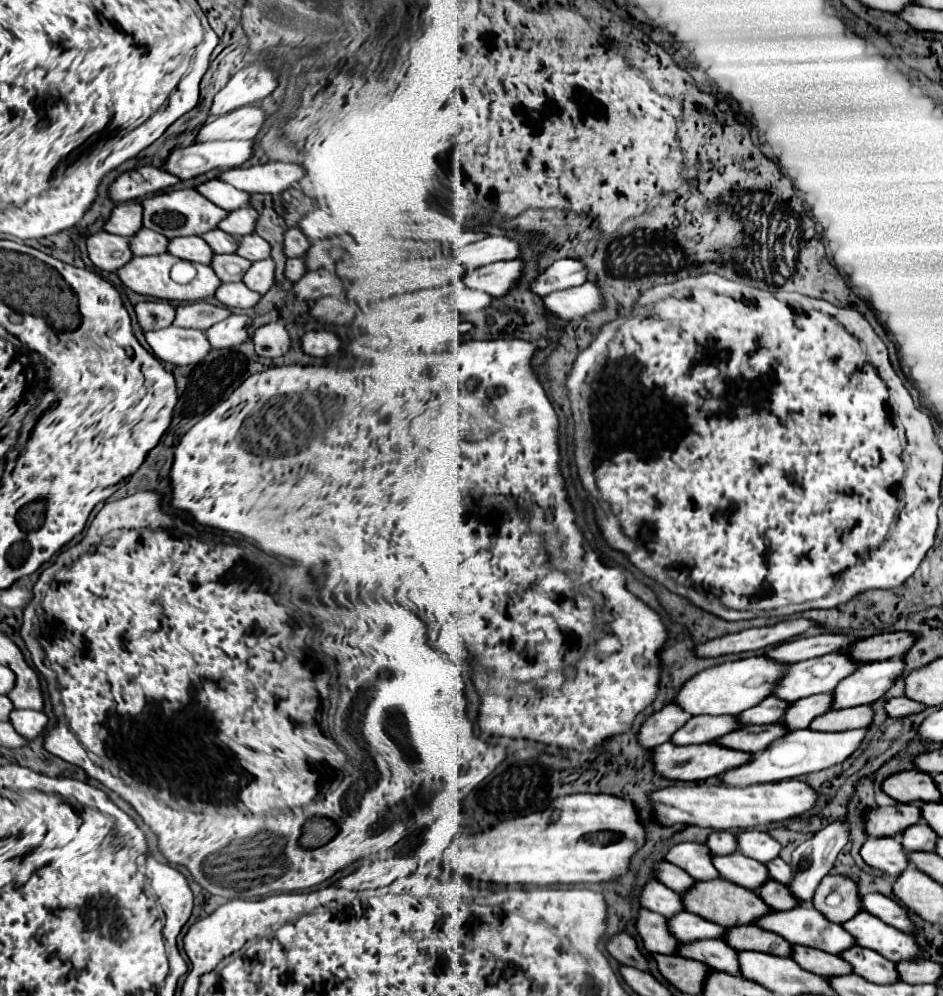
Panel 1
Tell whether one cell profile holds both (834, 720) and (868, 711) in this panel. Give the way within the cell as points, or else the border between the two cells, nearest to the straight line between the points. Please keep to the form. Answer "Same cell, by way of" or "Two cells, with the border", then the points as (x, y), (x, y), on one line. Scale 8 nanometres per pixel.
Same cell, by way of (851, 717)

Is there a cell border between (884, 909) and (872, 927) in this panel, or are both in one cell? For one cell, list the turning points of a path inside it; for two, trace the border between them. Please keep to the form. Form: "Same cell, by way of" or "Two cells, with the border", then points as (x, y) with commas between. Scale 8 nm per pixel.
Two cells, with the border (864, 911), (869, 912), (872, 916), (876, 916), (876, 918), (880, 918), (886, 924), (906, 932), (906, 934), (914, 935)

